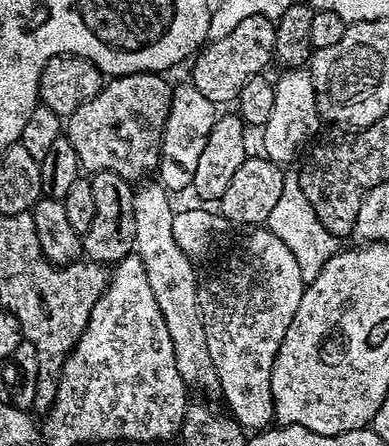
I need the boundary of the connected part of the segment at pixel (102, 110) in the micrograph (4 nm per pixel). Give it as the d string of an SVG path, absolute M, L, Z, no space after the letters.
M134 72L128 76L117 76L108 79L103 89L85 106L77 106L71 116L65 120L67 140L77 150L77 158L88 173L112 172L132 182L142 181L156 171L159 166L159 147L163 141L163 126L167 121L171 105L172 85L163 81L164 77L157 72Z

